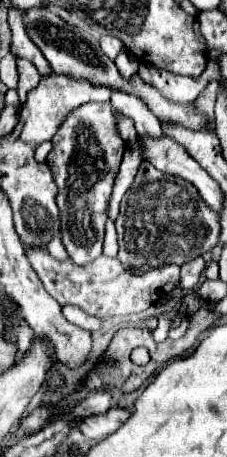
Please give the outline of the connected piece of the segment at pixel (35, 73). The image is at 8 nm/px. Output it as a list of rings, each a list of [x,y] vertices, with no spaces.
[[[16,58],[16,65],[19,72],[17,92],[21,105],[24,105],[27,99],[27,92],[39,84],[42,76],[37,68],[27,59]]]

